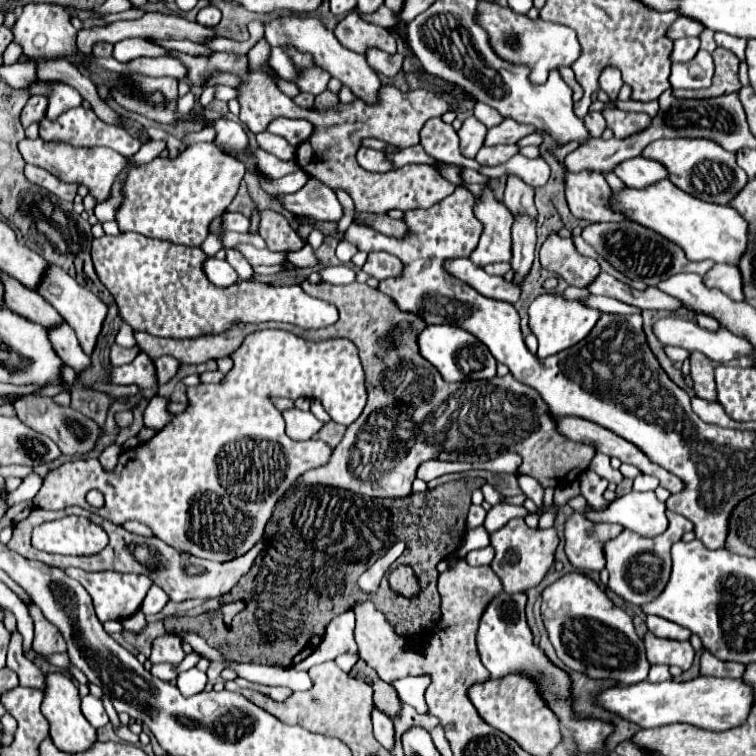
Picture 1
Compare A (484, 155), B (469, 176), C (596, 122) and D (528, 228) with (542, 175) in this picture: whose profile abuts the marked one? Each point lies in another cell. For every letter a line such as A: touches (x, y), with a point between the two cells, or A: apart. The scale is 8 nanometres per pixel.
A: touches (499, 163)
B: touches (484, 174)
C: apart
D: apart

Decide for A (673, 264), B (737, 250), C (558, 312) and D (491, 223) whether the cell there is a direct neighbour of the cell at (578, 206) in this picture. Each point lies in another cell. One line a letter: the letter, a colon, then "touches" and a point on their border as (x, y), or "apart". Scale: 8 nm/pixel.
A: touches (607, 221)
B: touches (615, 208)
C: apart
D: apart

